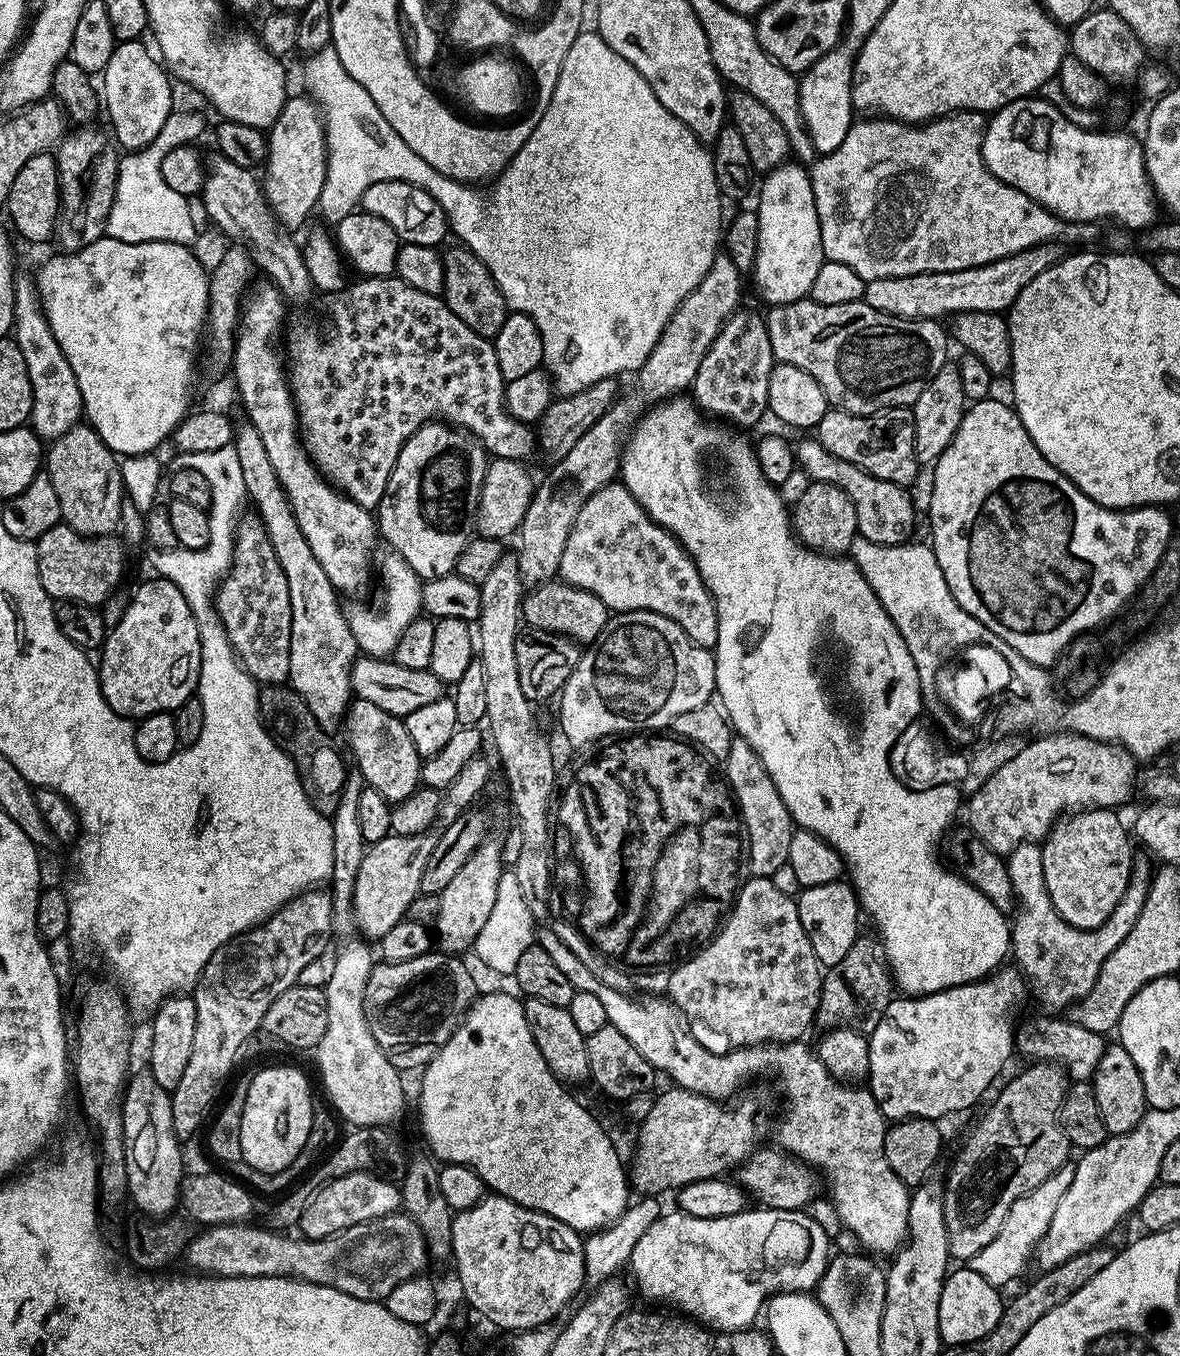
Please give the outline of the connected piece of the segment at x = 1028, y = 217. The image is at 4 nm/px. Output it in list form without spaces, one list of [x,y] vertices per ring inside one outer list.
[[[983,112],[939,116],[923,126],[887,118],[860,118],[847,125],[835,147],[825,151],[810,168],[824,259],[850,266],[854,274],[867,282],[927,272],[970,270],[1039,244],[1078,239],[1081,225],[1061,220],[1022,194],[1022,190],[988,172],[982,158],[985,127]]]

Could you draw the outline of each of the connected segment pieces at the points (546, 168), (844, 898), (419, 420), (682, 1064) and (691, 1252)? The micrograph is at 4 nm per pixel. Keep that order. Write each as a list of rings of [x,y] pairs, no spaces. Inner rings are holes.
[[[581,31],[574,46],[570,46],[570,54],[566,54],[566,62],[562,62],[562,74],[558,74],[558,86],[554,86],[554,94],[550,102],[543,105],[544,113],[538,126],[534,126],[534,134],[526,138],[522,150],[514,154],[514,158],[489,187],[493,187],[489,192],[483,192],[483,187],[464,184],[460,180],[450,178],[434,170],[430,162],[418,158],[418,154],[414,154],[414,150],[410,150],[410,146],[406,146],[406,142],[398,138],[394,126],[390,126],[390,122],[382,118],[382,110],[374,106],[374,98],[370,98],[370,94],[366,94],[364,87],[354,82],[350,74],[346,74],[346,66],[342,66],[342,58],[338,58],[338,54],[331,46],[311,53],[305,60],[308,60],[304,64],[304,84],[308,87],[305,89],[307,95],[311,96],[322,109],[324,137],[328,143],[326,182],[322,186],[318,205],[318,216],[321,216],[328,226],[342,222],[342,218],[346,218],[346,214],[359,205],[362,194],[366,194],[366,190],[374,182],[387,180],[410,182],[426,190],[426,194],[433,196],[438,206],[442,206],[448,219],[451,235],[453,237],[456,235],[460,239],[457,241],[463,247],[469,248],[486,266],[486,270],[490,270],[509,309],[526,314],[534,322],[534,326],[538,326],[542,334],[543,367],[552,376],[552,383],[557,393],[565,396],[578,394],[578,390],[586,390],[586,386],[594,386],[594,382],[619,377],[619,372],[635,374],[640,371],[646,358],[650,358],[662,330],[668,325],[680,303],[694,291],[698,282],[702,282],[702,278],[706,278],[718,254],[722,244],[722,220],[720,224],[722,197],[714,174],[711,151],[700,143],[697,136],[682,121],[674,118],[674,114],[670,114],[670,110],[666,110],[662,102],[658,102],[646,78],[642,78],[642,74],[638,74],[638,70],[634,70],[634,66],[630,66],[630,62],[626,62],[622,54],[614,54],[614,50],[610,50],[610,46],[606,46],[606,42],[595,31]]]
[[[843,879],[826,882],[826,886],[810,886],[803,889],[795,897],[798,906],[798,918],[802,918],[802,930],[806,930],[806,938],[810,938],[810,946],[814,946],[814,954],[818,962],[825,969],[834,967],[846,953],[850,946],[854,946],[856,937],[861,935],[860,916],[862,909],[851,883]]]
[[[369,276],[357,279],[357,284],[349,283],[338,292],[331,293],[328,304],[328,333],[324,336],[324,341],[320,341],[320,336],[308,324],[296,324],[288,332],[288,356],[286,352],[288,387],[292,390],[292,401],[296,404],[296,419],[300,429],[300,442],[303,444],[308,455],[316,464],[317,470],[326,477],[328,482],[339,488],[344,495],[350,497],[358,506],[369,510],[376,510],[380,507],[380,499],[390,482],[390,474],[398,462],[398,454],[402,446],[412,435],[429,422],[447,422],[463,431],[469,432],[472,436],[477,436],[484,443],[484,450],[492,458],[510,458],[521,462],[527,461],[527,456],[532,451],[537,451],[538,436],[529,425],[520,420],[515,420],[508,412],[508,407],[504,404],[504,389],[506,381],[502,370],[498,370],[498,354],[495,343],[489,337],[474,334],[454,310],[441,297],[434,294],[422,294],[422,290],[414,290],[406,282],[402,282],[399,276]]]
[[[551,926],[539,929],[538,947],[550,954],[558,970],[570,978],[578,992],[589,992],[598,997],[606,1009],[608,1022],[626,1034],[638,1054],[642,1054],[657,1073],[664,1075],[665,1072],[675,1087],[724,1102],[741,1091],[743,1080],[769,1072],[780,1083],[780,1092],[784,1095],[784,1113],[776,1128],[775,1143],[815,1169],[823,1183],[824,1180],[828,1183],[832,1204],[844,1223],[843,1227],[853,1232],[869,1253],[899,1252],[908,1239],[910,1190],[900,1181],[898,1174],[890,1170],[890,1162],[886,1162],[886,1121],[871,1090],[835,1080],[819,1055],[813,1049],[811,1052],[800,1040],[789,1040],[787,1044],[740,1046],[719,1056],[688,1033],[685,1017],[671,1000],[648,996],[639,1004],[631,1000],[633,997],[629,993],[612,990],[606,982],[594,978],[594,973],[578,959],[574,950],[562,944],[562,938],[554,934]]]
[[[752,1206],[742,1214],[730,1214],[730,1218],[694,1218],[693,1216],[687,1216],[685,1212],[672,1210],[669,1216],[667,1213],[654,1221],[650,1230],[646,1230],[646,1234],[642,1234],[642,1238],[638,1238],[638,1242],[634,1246],[630,1269],[632,1268],[632,1276],[636,1279],[636,1288],[646,1299],[657,1300],[660,1304],[669,1304],[672,1307],[669,1309],[703,1324],[705,1328],[713,1333],[725,1332],[725,1334],[731,1334],[745,1331],[755,1325],[752,1323],[755,1322],[756,1315],[759,1312],[761,1315],[762,1309],[769,1298],[781,1292],[811,1293],[819,1285],[820,1279],[824,1277],[824,1271],[828,1269],[830,1259],[830,1251],[828,1252],[830,1236],[828,1240],[827,1230],[814,1217],[807,1216],[808,1214],[804,1210],[795,1212],[794,1210],[774,1210],[763,1206]]]

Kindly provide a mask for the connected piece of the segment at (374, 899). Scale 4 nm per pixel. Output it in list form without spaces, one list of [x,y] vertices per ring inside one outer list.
[[[423,832],[413,836],[389,834],[377,844],[367,845],[353,892],[356,927],[365,939],[379,940],[391,927],[405,919],[411,902],[421,893],[422,873],[436,842],[435,835]]]

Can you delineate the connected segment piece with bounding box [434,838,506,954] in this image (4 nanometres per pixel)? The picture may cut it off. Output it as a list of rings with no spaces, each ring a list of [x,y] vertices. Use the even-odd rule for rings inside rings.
[[[486,839],[480,848],[474,850],[466,866],[454,874],[450,886],[438,893],[440,909],[434,921],[434,940],[441,952],[464,954],[467,948],[469,951],[478,934],[482,934],[483,924],[490,918],[494,898],[498,898],[500,875],[506,871],[501,845],[493,840]]]

